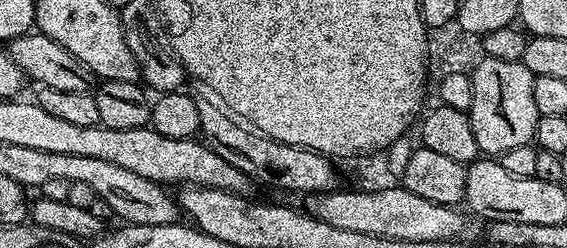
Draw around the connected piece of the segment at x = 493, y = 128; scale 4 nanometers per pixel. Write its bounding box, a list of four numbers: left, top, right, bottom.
[469,56,540,158]

